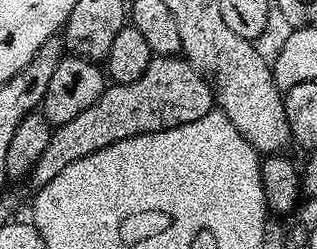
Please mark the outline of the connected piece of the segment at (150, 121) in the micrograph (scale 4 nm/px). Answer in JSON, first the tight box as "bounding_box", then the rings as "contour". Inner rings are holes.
{"bounding_box":[29,56,212,187],"contour":[[[179,56],[174,58],[152,57],[149,68],[145,68],[145,72],[141,72],[141,77],[133,80],[133,84],[108,85],[97,100],[97,104],[85,108],[85,112],[81,112],[81,116],[69,120],[69,124],[61,124],[52,129],[49,144],[45,148],[45,152],[41,152],[41,160],[37,160],[34,170],[29,175],[30,181],[35,181],[36,187],[49,184],[49,180],[53,180],[53,176],[57,176],[57,172],[69,168],[69,164],[73,164],[73,160],[81,160],[101,148],[109,148],[126,138],[161,132],[174,126],[189,124],[193,120],[201,120],[201,116],[208,114],[212,108],[212,87],[209,85],[208,79],[204,78],[190,62]]]}

